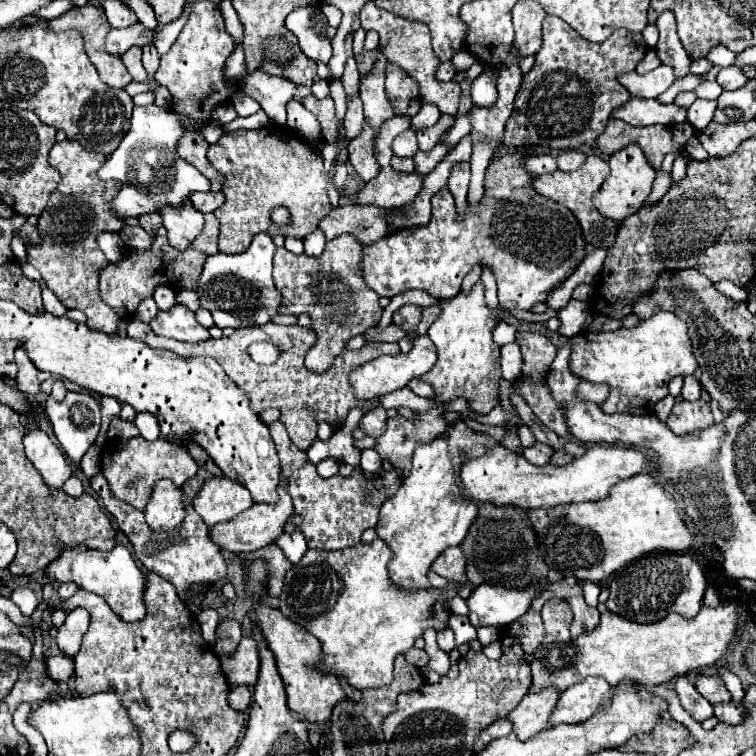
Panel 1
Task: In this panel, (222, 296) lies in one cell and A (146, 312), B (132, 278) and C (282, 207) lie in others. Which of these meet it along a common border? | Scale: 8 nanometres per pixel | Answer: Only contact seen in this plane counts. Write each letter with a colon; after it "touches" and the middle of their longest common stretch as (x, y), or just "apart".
A: apart
B: touches (202, 268)
C: touches (249, 245)

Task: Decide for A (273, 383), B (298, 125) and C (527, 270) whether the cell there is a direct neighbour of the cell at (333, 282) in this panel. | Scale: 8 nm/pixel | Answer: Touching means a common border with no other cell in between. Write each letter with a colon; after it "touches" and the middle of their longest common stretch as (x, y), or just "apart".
A: touches (308, 351)
B: apart
C: touches (365, 276)

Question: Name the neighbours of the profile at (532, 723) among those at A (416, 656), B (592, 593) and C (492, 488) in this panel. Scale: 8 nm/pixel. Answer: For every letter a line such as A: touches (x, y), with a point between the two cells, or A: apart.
A: apart
B: apart
C: apart

